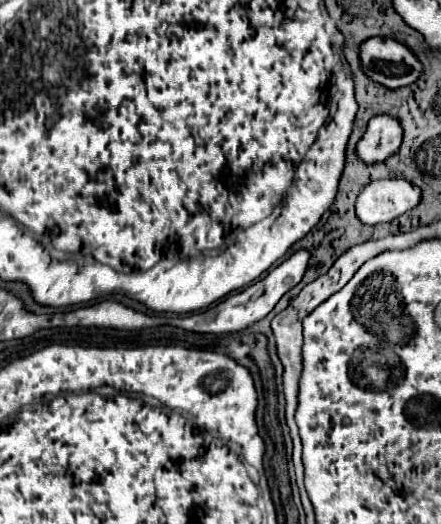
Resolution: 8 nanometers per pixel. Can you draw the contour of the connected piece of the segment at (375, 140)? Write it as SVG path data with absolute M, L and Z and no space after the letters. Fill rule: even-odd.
M377 115L367 123L365 135L359 139L355 153L367 165L381 163L399 149L401 137L403 129L395 117Z

